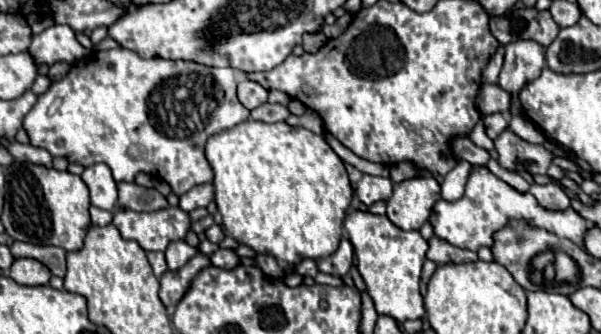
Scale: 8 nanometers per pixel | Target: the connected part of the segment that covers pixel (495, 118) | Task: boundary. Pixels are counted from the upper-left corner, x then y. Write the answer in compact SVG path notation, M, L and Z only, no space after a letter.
M490 114L490 116L484 116L482 120L484 120L484 128L486 128L486 134L490 140L496 140L508 126L508 122L502 114Z

